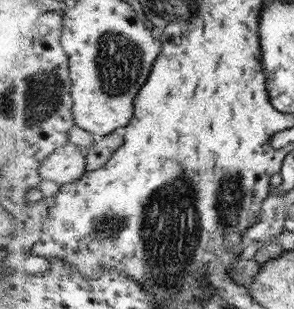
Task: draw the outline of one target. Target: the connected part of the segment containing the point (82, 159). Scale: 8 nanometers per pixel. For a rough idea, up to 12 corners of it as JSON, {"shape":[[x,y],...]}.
{"shape":[[72,143],[52,154],[40,174],[49,189],[79,181],[87,150]]}

